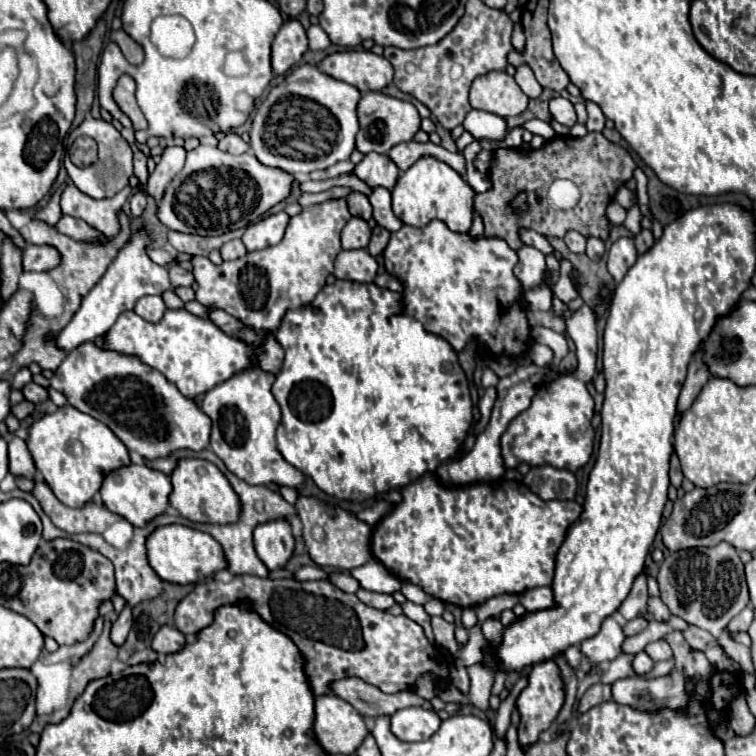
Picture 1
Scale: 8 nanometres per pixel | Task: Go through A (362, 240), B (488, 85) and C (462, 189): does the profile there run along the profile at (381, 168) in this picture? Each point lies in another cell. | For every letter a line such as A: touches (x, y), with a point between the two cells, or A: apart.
A: apart
B: apart
C: touches (396, 180)

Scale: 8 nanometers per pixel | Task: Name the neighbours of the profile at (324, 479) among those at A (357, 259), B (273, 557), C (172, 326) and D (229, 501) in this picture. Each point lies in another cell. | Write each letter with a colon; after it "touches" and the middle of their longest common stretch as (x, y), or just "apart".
A: touches (354, 280)
B: apart
C: touches (281, 350)
D: apart

